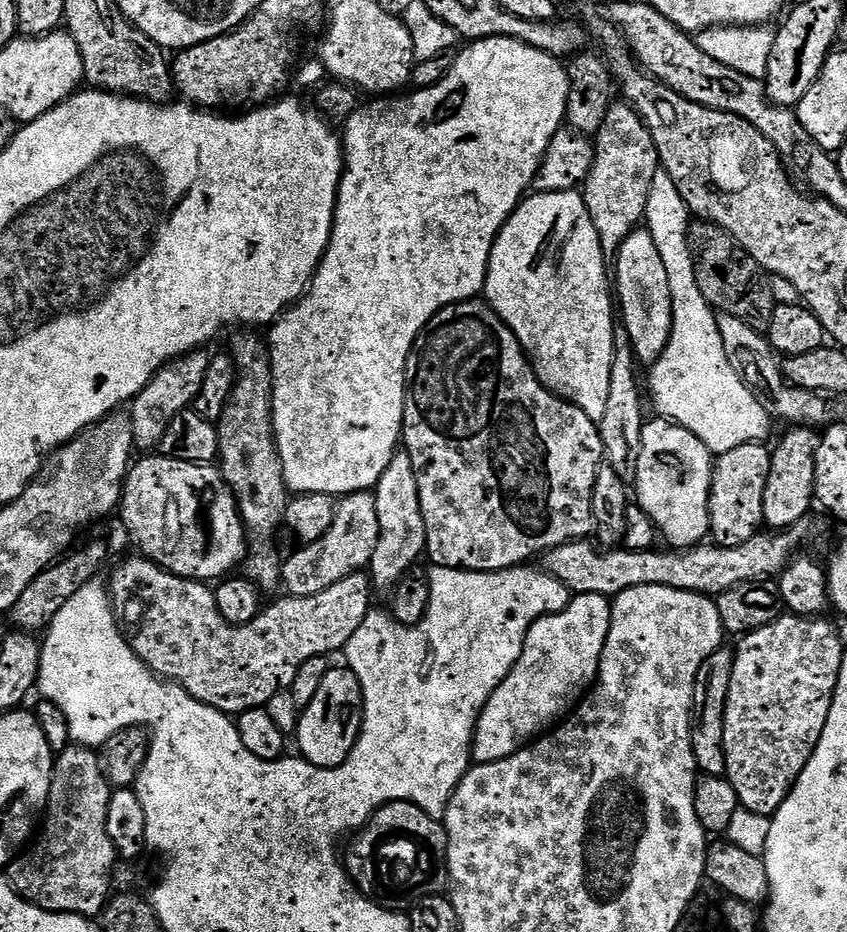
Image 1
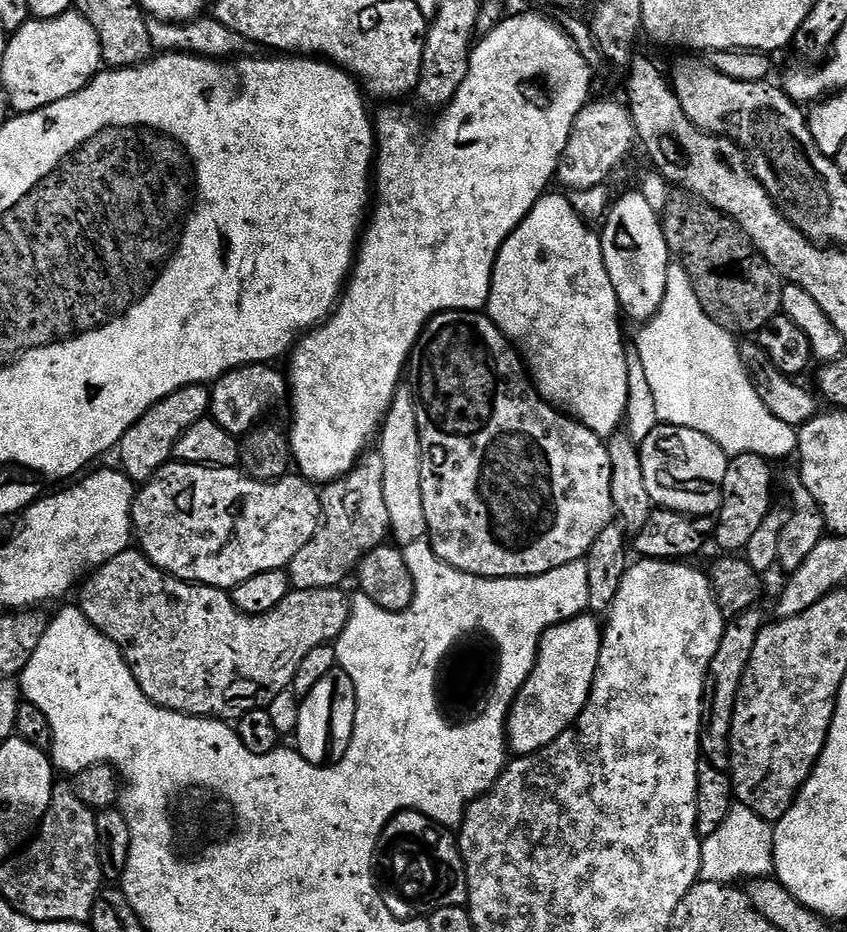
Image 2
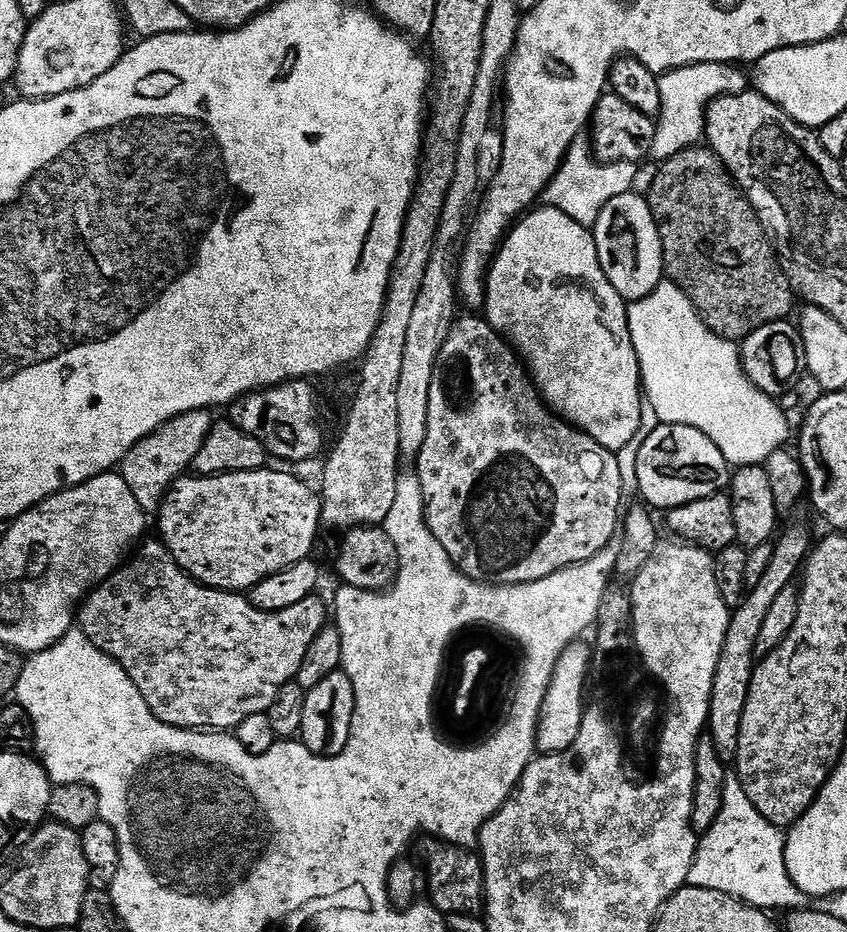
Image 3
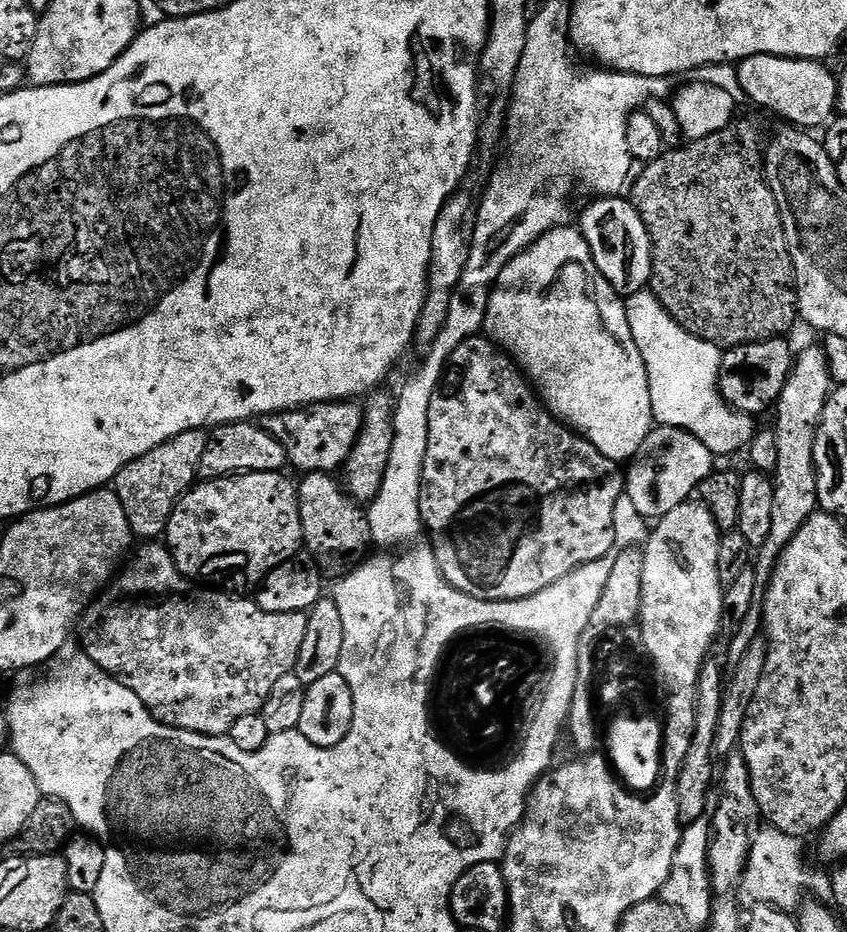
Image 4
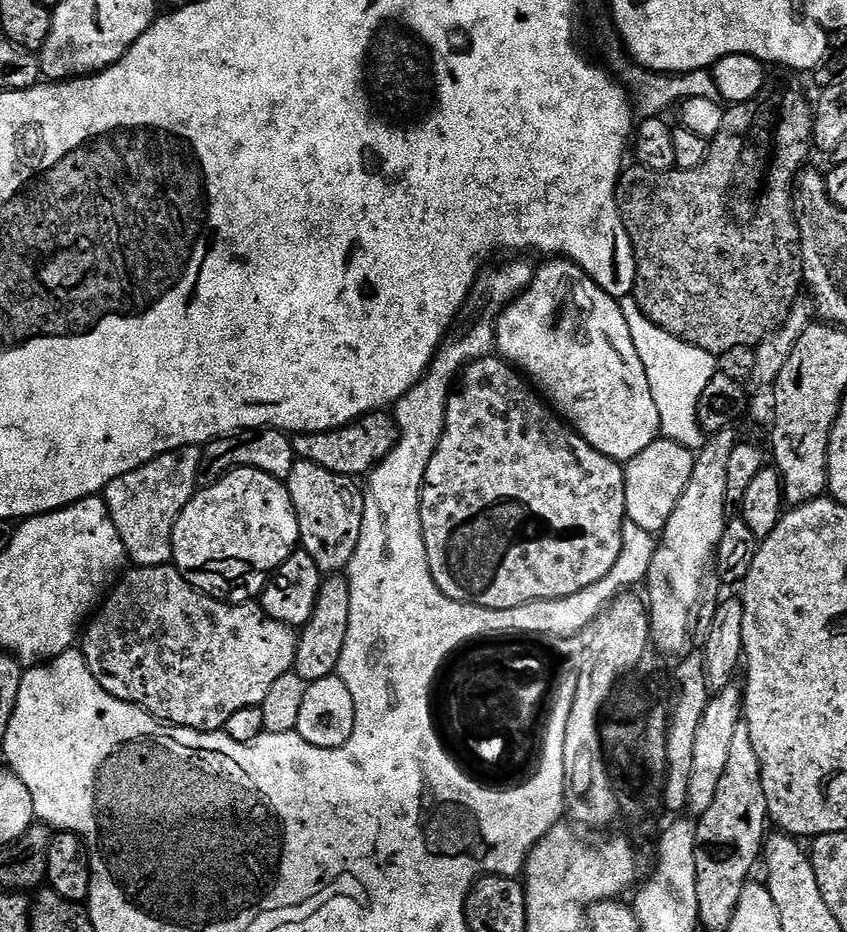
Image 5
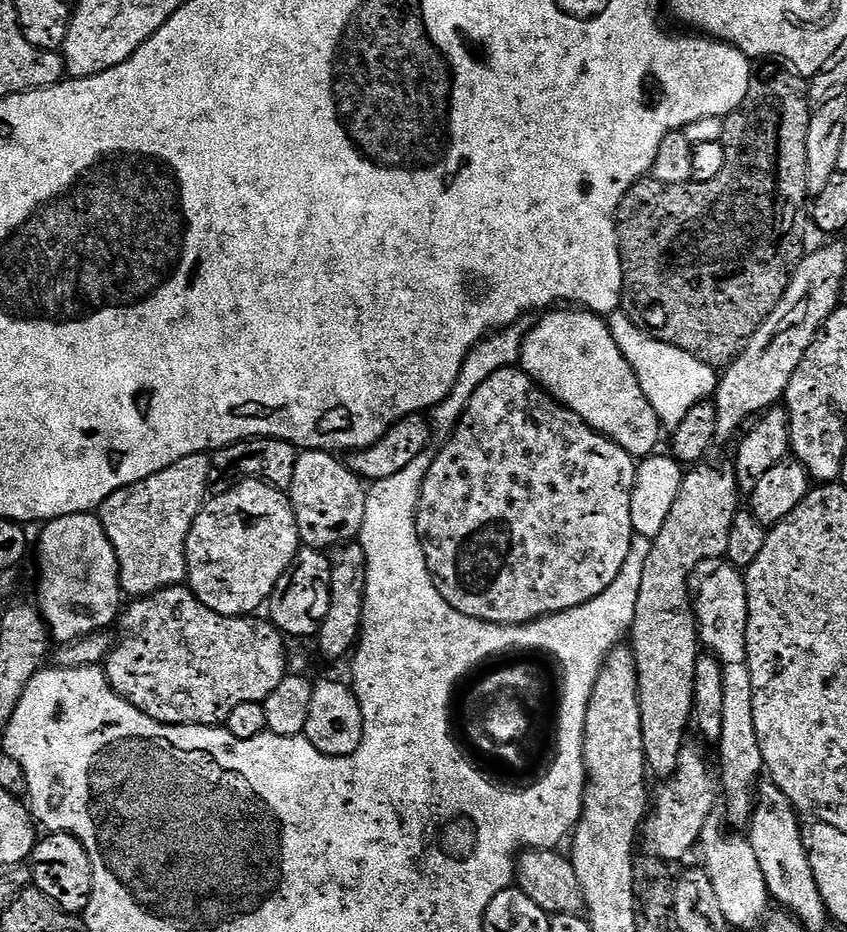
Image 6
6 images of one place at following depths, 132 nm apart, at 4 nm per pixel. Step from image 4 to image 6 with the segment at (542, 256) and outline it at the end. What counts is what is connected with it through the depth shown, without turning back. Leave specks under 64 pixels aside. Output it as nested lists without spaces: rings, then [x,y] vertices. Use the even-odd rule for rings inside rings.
[[[560,306],[548,310],[539,317],[540,321],[523,337],[520,346],[518,367],[531,378],[533,384],[539,386],[555,403],[563,404],[578,418],[587,422],[595,432],[613,440],[622,450],[626,450],[634,458],[647,458],[657,451],[656,443],[660,440],[662,425],[658,414],[654,414],[654,406],[642,394],[642,386],[622,350],[612,337],[607,319],[603,315],[577,310],[572,306]]]

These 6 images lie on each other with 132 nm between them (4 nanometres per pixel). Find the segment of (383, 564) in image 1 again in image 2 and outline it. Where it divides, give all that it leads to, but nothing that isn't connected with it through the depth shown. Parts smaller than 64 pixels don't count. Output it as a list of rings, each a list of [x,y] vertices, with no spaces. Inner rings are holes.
[[[411,387],[396,389],[380,425],[378,451],[382,458],[382,495],[386,500],[391,539],[400,546],[412,544],[427,533],[428,527],[426,510],[422,510],[422,442],[418,434],[416,398]]]

